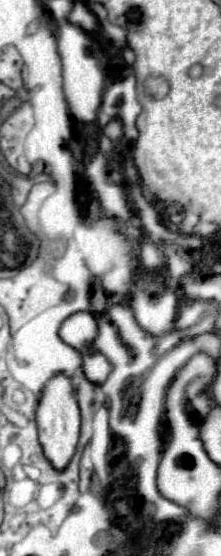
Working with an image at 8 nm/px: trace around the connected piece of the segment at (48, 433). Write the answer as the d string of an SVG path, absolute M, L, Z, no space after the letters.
M57 373L47 381L37 405L37 425L45 457L53 463L53 467L63 469L75 453L75 445L79 439L79 425L81 425L81 413L75 389L71 385L71 379L67 379L63 373Z

